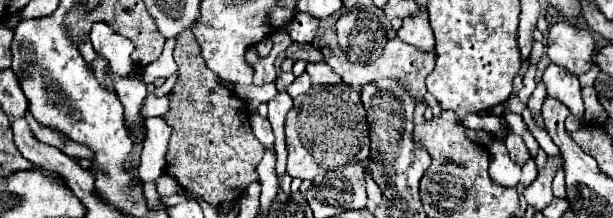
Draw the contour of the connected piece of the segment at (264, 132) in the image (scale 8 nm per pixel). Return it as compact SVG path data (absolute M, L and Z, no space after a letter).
M253 113L251 115L251 129L255 133L255 137L261 141L261 145L265 149L271 149L273 147L273 131L271 131L271 123L261 117L259 113Z

